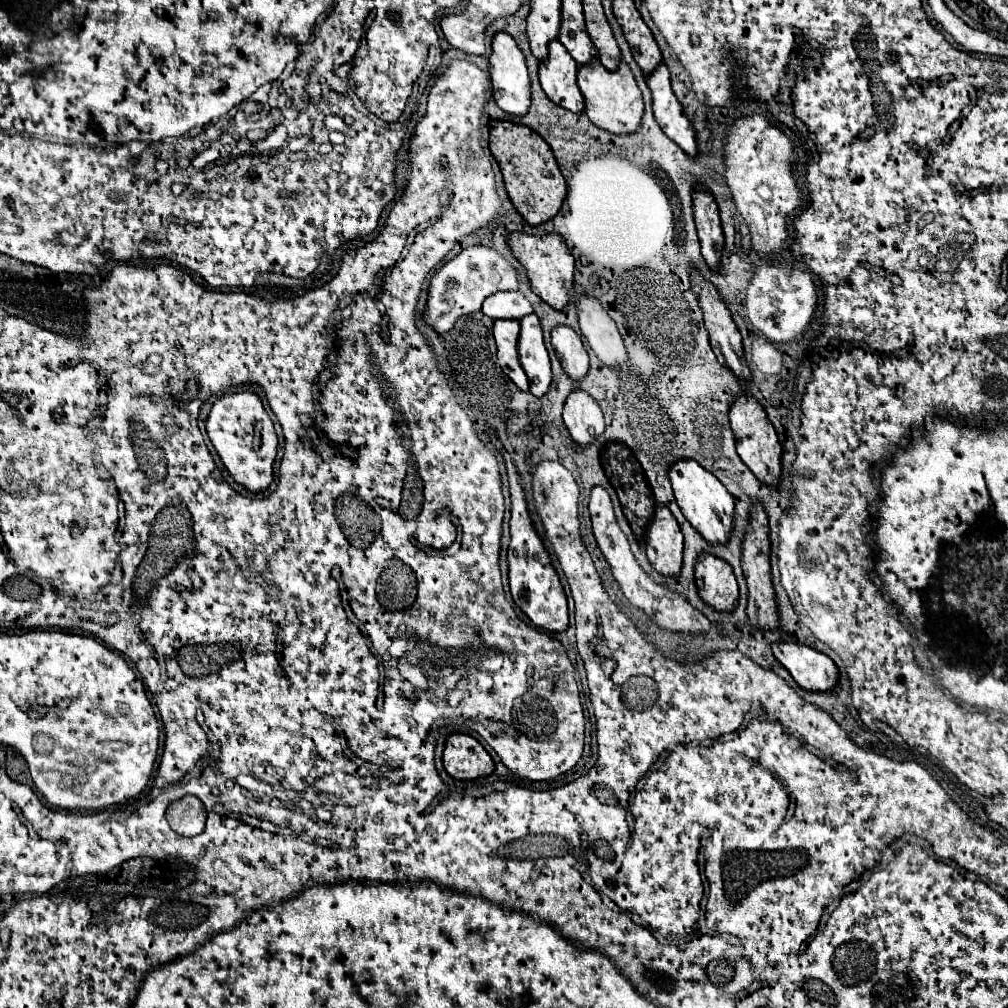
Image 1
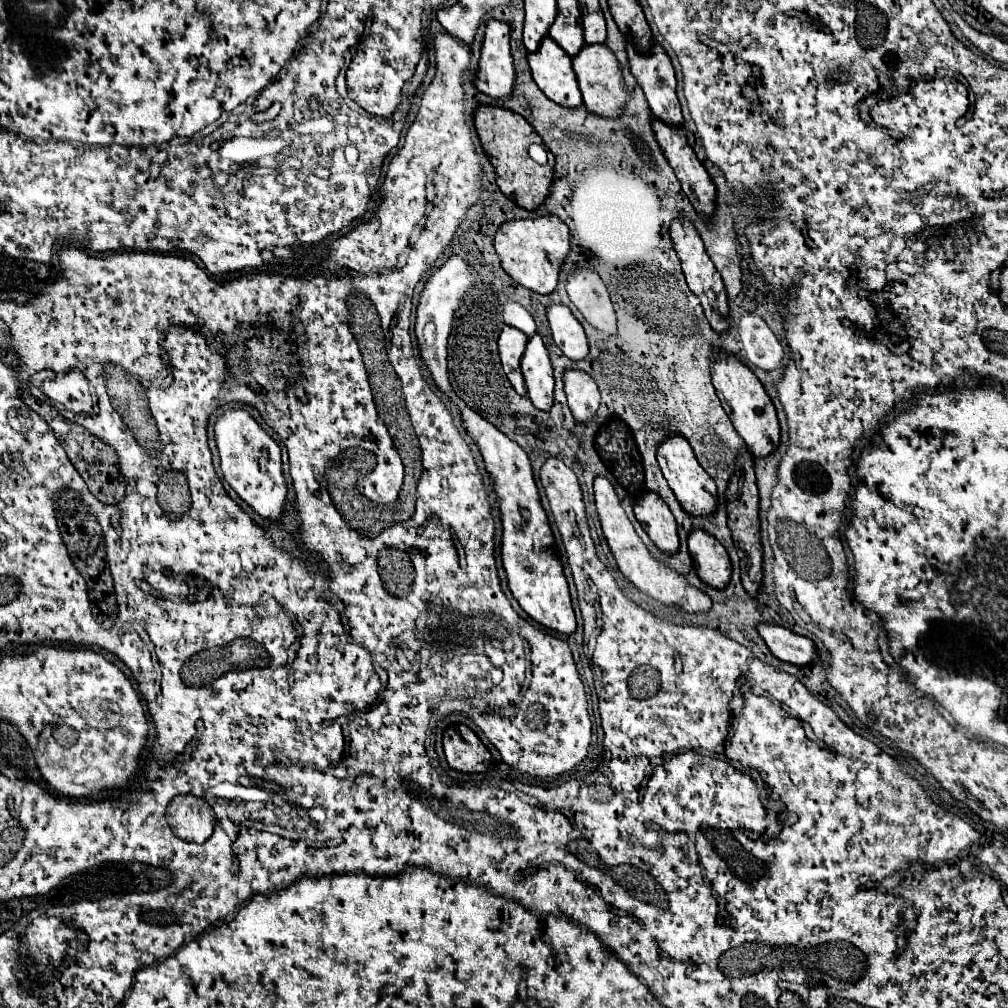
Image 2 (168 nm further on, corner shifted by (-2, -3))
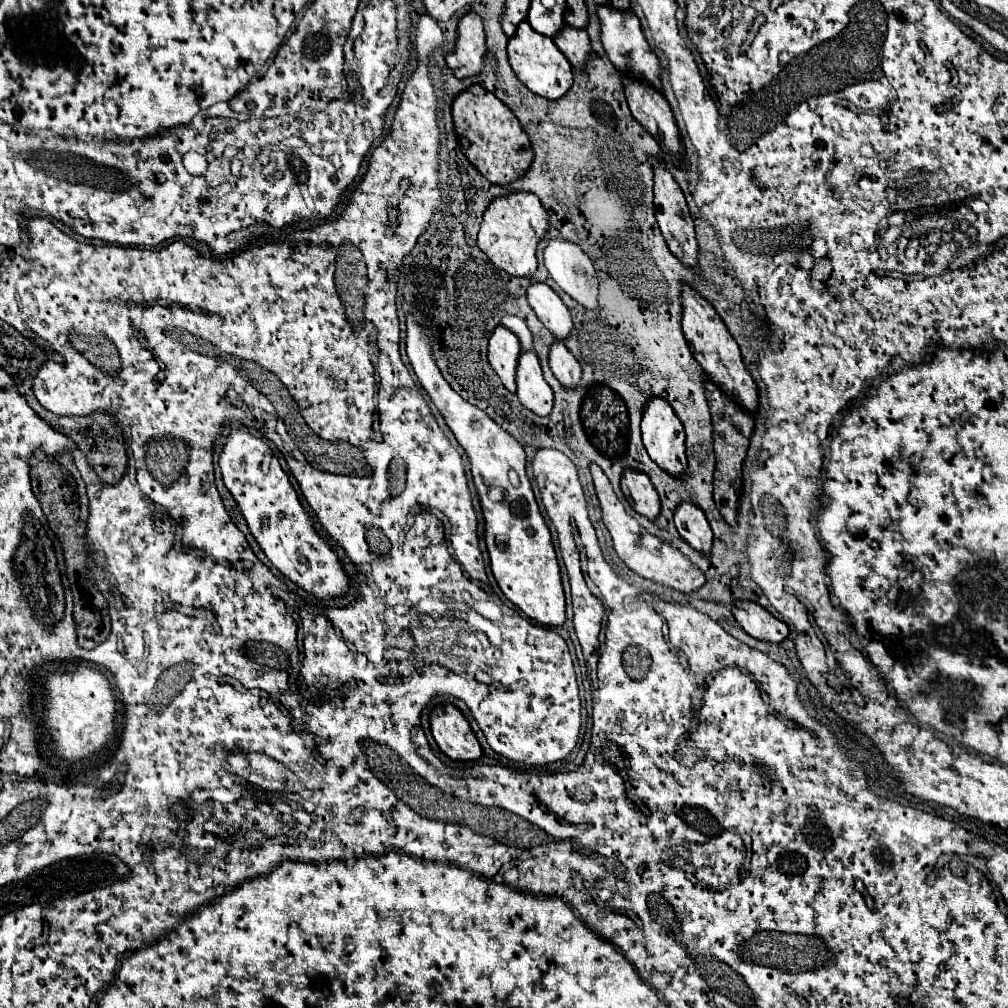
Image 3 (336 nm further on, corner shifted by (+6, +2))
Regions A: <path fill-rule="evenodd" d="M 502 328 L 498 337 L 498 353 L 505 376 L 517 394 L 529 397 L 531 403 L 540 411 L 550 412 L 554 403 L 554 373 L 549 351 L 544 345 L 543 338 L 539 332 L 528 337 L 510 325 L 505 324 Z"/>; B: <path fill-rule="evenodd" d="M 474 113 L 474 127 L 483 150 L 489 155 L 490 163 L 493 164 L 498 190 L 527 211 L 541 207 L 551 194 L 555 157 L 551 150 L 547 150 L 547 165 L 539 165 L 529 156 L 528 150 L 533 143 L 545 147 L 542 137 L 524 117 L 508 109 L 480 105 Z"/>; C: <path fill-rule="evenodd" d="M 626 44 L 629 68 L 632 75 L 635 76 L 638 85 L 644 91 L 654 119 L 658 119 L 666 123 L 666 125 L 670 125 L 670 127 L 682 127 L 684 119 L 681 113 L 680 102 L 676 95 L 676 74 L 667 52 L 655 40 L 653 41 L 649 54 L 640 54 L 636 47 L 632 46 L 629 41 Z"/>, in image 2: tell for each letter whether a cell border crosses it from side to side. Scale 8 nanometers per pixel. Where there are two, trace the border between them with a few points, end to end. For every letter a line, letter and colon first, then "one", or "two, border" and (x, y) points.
A: two, border (528, 337), (519, 361), (526, 395)
B: one
C: one

